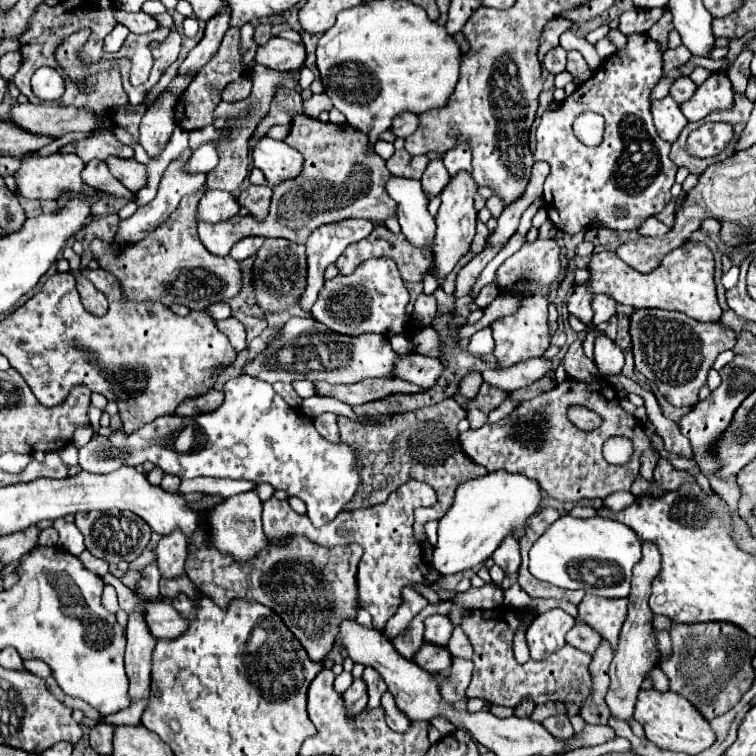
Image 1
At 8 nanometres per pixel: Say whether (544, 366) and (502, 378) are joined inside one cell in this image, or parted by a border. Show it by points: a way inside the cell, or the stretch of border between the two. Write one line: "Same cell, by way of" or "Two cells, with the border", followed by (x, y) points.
Same cell, by way of (507, 376)

